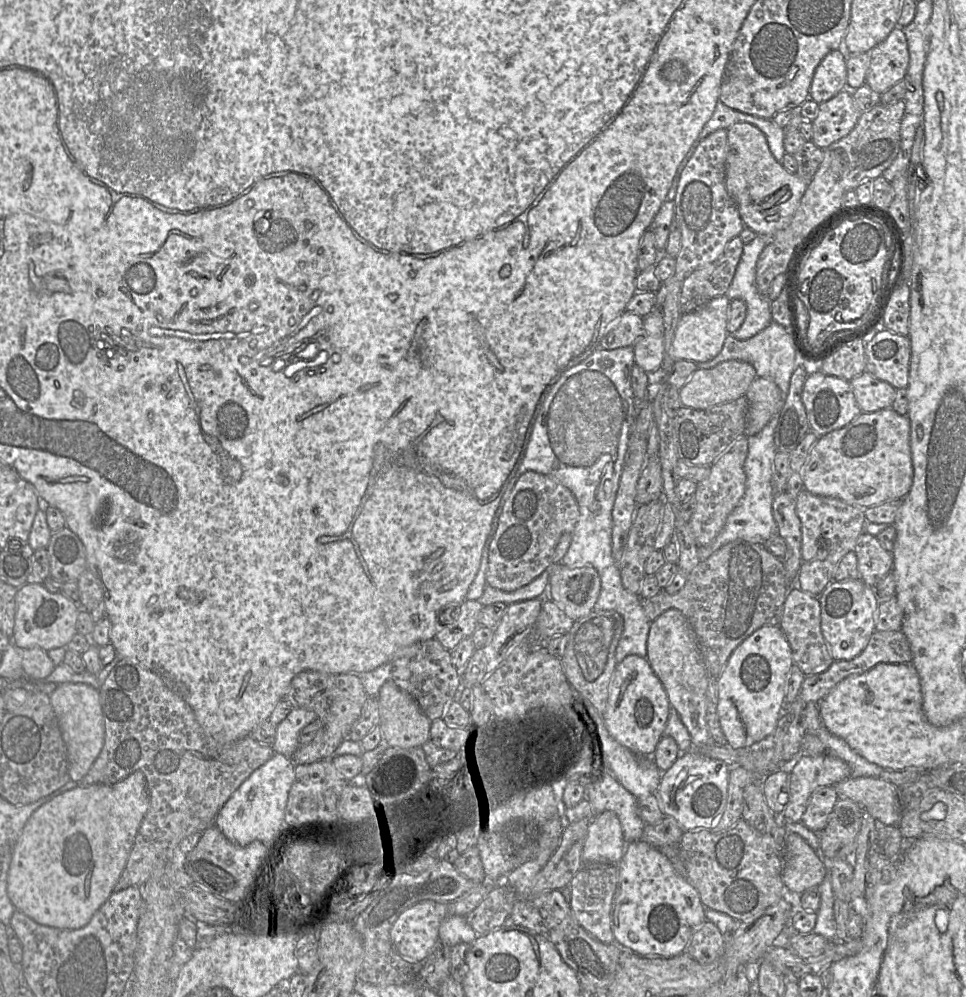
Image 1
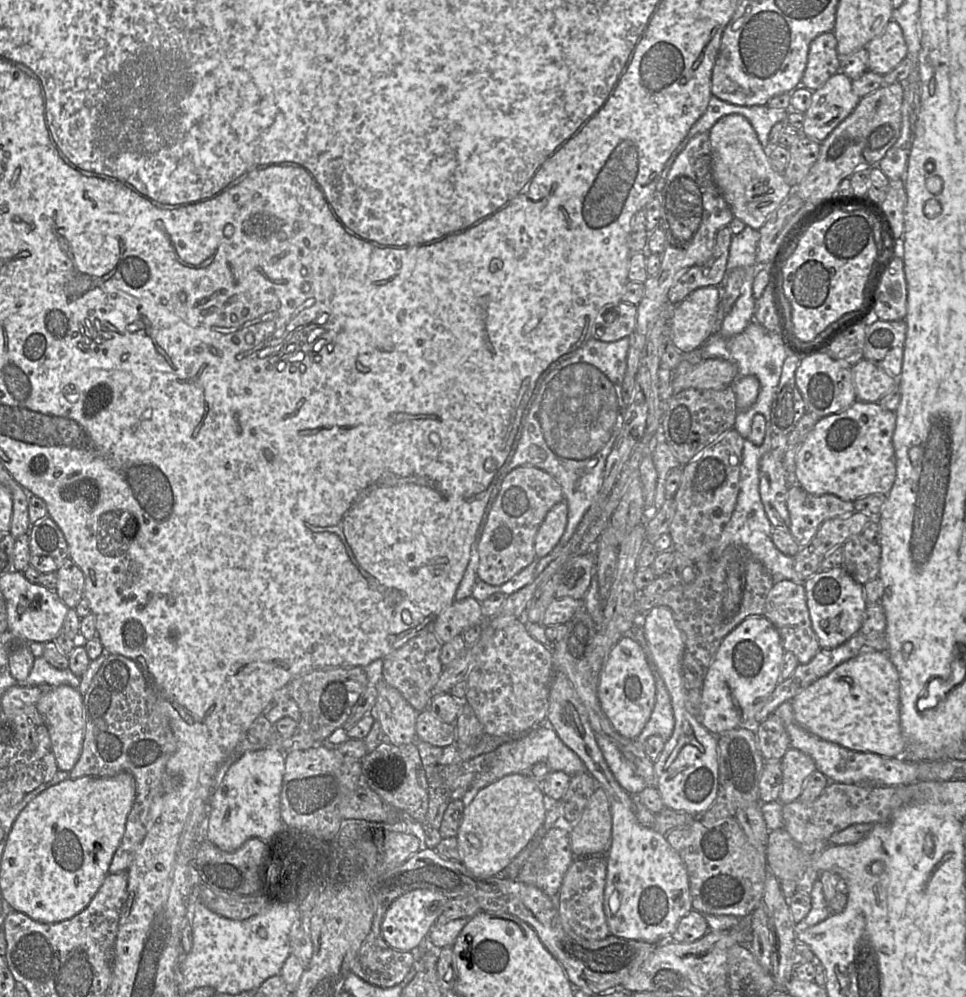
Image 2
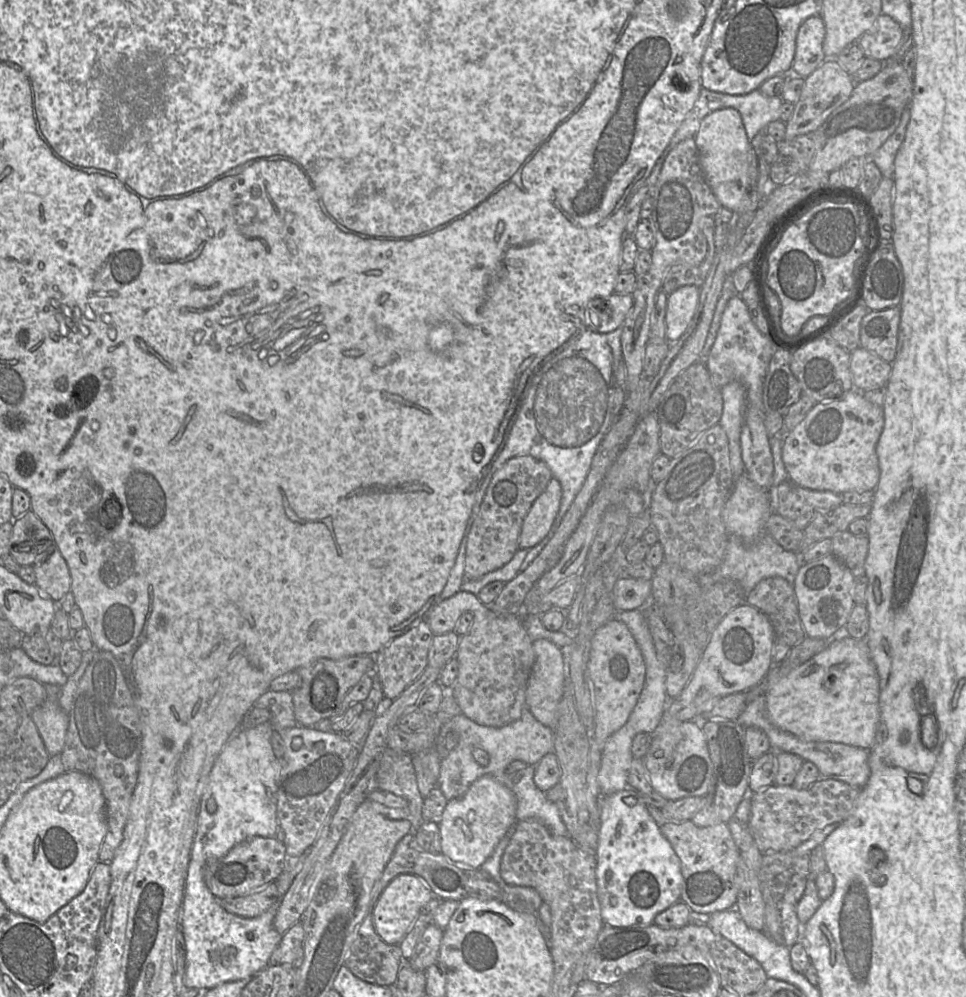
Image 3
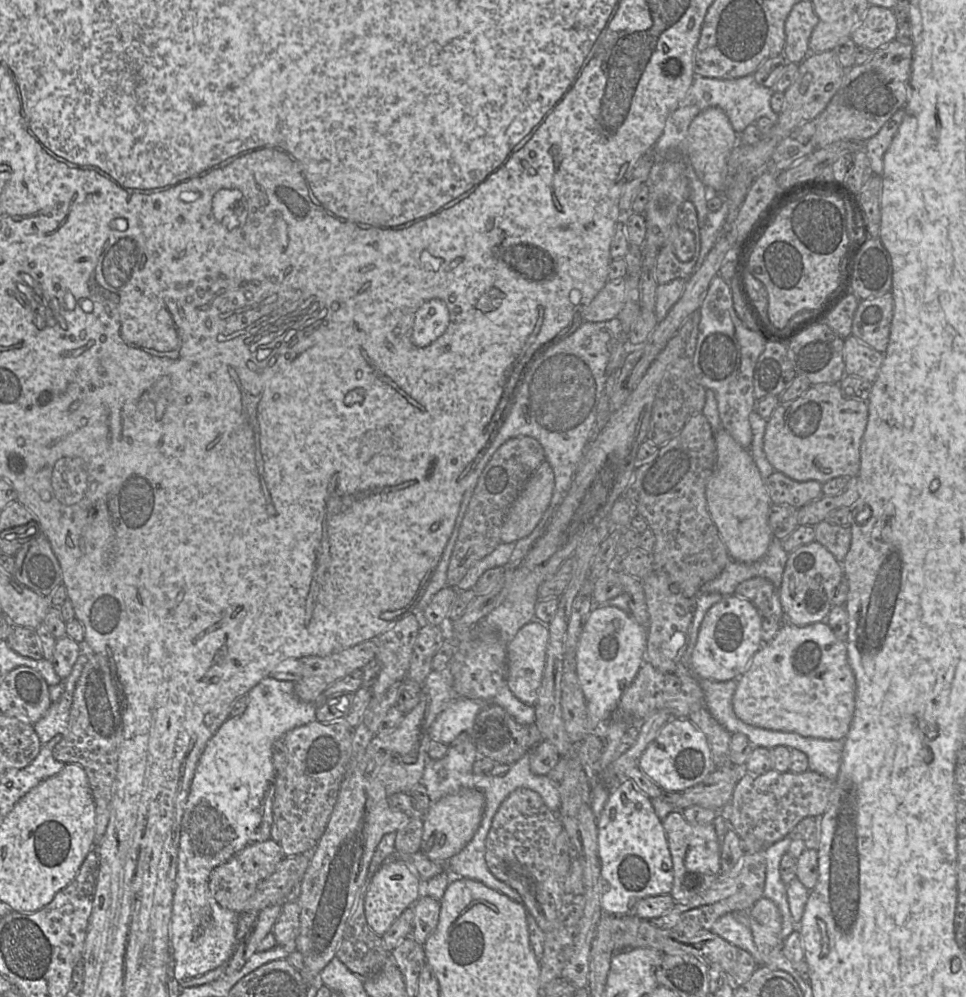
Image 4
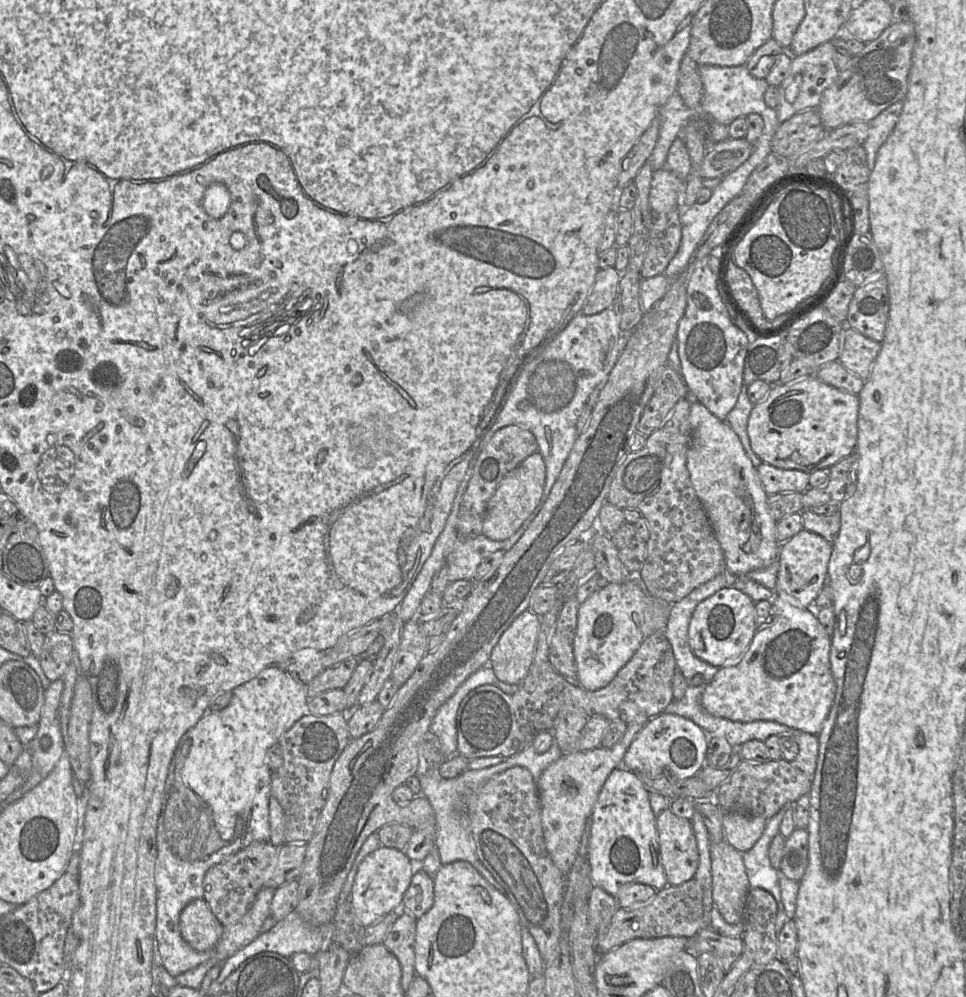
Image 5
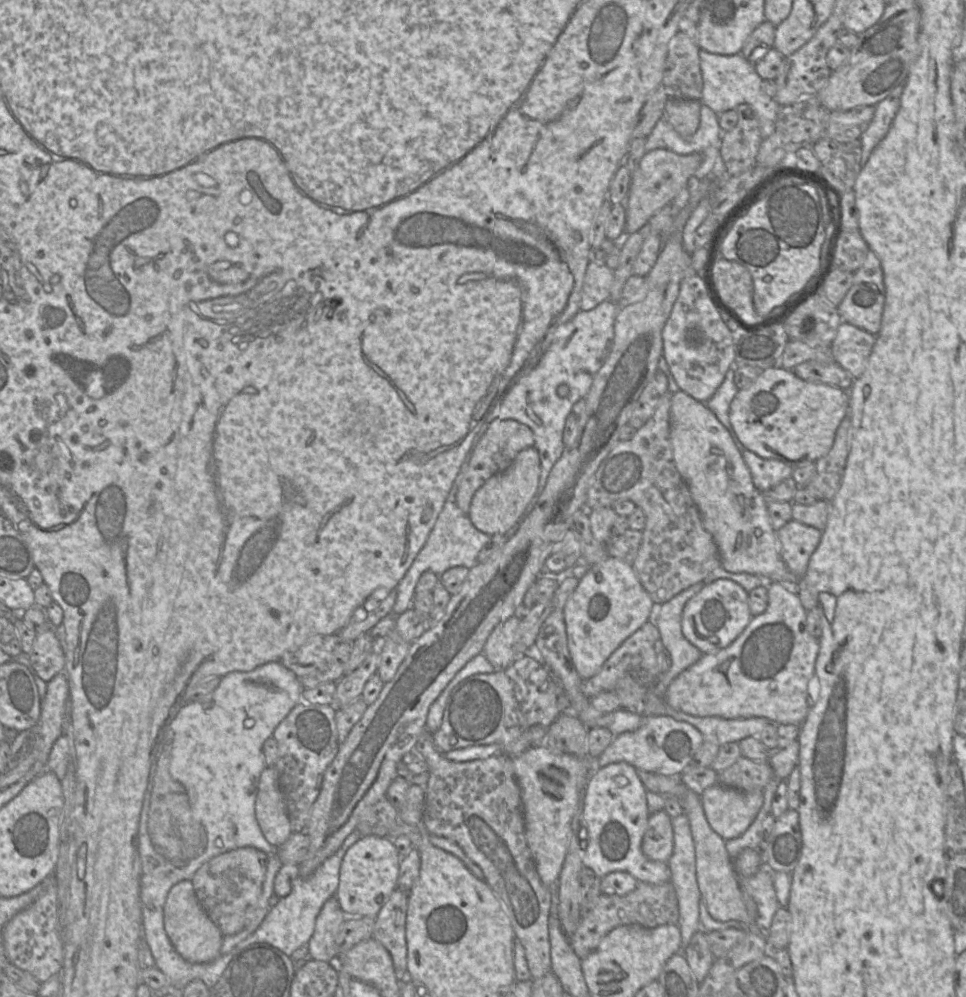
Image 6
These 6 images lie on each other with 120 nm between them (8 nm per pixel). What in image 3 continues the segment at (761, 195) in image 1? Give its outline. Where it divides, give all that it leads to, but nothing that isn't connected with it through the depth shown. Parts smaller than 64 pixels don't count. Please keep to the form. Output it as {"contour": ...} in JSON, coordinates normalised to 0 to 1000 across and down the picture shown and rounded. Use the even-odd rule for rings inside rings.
{"contour":[[[760,108],[736,112],[726,121],[718,139],[729,178],[744,204],[758,214],[781,214],[790,202],[782,192],[786,163],[766,113]]]}

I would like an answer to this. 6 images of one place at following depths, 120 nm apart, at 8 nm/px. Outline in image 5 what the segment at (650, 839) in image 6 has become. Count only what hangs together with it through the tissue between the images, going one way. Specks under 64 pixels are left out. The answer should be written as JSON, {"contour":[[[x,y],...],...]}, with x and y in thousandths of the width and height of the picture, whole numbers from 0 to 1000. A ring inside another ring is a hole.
{"contour":[[[688,811],[679,817],[679,831],[692,888],[704,888],[717,882],[724,856],[714,822]]]}

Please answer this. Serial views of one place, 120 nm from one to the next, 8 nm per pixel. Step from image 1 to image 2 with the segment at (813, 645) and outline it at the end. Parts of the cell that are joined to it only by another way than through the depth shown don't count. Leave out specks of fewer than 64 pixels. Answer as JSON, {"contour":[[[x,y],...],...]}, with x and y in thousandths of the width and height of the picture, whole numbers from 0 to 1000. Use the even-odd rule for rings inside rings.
{"contour":[[[816,581],[802,584],[793,600],[791,618],[805,632],[813,653],[821,655],[827,665],[836,665],[849,653],[850,648],[841,629],[831,587]]]}

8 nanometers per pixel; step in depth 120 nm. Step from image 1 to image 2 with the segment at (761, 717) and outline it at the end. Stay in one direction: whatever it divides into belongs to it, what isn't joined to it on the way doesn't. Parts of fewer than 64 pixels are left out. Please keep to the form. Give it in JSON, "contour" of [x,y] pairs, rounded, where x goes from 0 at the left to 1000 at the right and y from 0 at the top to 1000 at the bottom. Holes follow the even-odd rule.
{"contour":[[[791,617],[772,620],[746,644],[737,666],[732,670],[726,693],[725,716],[722,722],[737,736],[767,729],[771,712],[796,698],[808,683],[808,667],[813,651],[805,632]]]}

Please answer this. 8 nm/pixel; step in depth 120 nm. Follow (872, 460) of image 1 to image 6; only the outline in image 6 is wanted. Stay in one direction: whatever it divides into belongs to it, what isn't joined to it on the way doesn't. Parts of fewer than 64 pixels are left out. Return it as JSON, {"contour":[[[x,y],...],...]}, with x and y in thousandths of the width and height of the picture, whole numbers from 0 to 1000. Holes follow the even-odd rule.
{"contour":[[[804,367],[790,371],[780,386],[763,393],[755,418],[764,440],[774,451],[824,470],[859,453],[879,405],[878,392],[830,381],[821,372]]]}

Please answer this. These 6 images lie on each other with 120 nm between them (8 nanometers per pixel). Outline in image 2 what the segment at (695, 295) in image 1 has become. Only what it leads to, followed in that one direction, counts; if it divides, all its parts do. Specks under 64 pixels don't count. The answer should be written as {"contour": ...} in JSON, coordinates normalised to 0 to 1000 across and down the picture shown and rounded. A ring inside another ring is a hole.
{"contour":[[[754,228],[743,231],[735,260],[728,265],[713,268],[703,275],[692,294],[692,302],[696,306],[705,304],[723,289],[746,287],[753,273],[758,238],[759,235]]]}

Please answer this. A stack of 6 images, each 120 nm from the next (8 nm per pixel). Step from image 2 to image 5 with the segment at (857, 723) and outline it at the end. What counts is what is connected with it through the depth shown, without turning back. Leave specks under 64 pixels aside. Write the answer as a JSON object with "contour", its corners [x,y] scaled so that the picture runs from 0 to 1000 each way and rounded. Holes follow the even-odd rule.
{"contour":[[[802,596],[793,624],[785,629],[775,649],[760,666],[743,670],[727,695],[726,707],[734,716],[758,723],[796,722],[847,737],[864,699],[859,652],[860,638],[849,627],[844,611],[828,609]]]}

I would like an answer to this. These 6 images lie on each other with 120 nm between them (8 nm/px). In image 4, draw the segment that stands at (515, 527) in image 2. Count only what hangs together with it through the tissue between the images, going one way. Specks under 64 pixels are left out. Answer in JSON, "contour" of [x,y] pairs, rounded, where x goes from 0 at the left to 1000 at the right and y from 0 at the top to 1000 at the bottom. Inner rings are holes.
{"contour":[[[536,437],[517,447],[498,472],[478,521],[474,540],[463,570],[463,587],[472,589],[483,573],[506,557],[519,544],[519,530],[543,484],[564,462],[559,444],[549,437]]]}

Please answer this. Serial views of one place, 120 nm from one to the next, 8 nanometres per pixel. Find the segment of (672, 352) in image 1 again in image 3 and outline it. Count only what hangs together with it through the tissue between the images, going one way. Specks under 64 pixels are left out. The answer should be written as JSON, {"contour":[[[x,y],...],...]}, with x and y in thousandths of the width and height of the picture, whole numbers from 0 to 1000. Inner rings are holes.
{"contour":[[[710,286],[692,296],[689,311],[689,340],[700,343],[711,332],[725,301],[725,288]]]}

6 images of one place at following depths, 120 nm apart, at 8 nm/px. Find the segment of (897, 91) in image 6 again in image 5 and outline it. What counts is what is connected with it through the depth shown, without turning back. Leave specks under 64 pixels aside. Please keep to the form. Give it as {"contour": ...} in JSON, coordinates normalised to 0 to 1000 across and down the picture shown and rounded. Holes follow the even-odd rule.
{"contour":[[[936,100],[929,101],[914,110],[900,123],[899,136],[892,146],[896,151],[898,166],[901,172],[906,166],[910,148],[927,128],[934,113],[935,106]]]}

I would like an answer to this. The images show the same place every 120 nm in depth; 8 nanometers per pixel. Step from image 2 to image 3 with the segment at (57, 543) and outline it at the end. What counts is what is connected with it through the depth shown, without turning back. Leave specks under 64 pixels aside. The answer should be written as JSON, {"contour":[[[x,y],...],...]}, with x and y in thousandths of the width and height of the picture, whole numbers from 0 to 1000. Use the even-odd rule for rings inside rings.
{"contour":[[[32,512],[12,523],[11,559],[22,567],[34,568],[45,554],[58,546],[50,529]]]}

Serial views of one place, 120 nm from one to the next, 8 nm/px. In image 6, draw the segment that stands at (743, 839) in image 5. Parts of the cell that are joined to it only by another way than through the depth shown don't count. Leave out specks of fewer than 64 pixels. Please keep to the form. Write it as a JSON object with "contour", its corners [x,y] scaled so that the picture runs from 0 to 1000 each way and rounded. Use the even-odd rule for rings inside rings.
{"contour":[[[740,786],[725,797],[735,829],[751,844],[767,839],[783,821],[790,807],[790,793],[771,794]]]}

